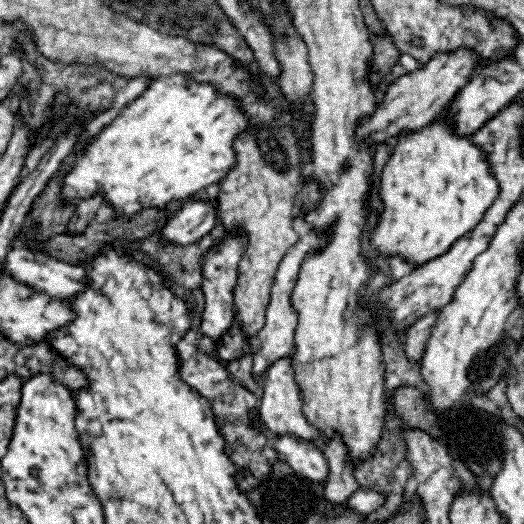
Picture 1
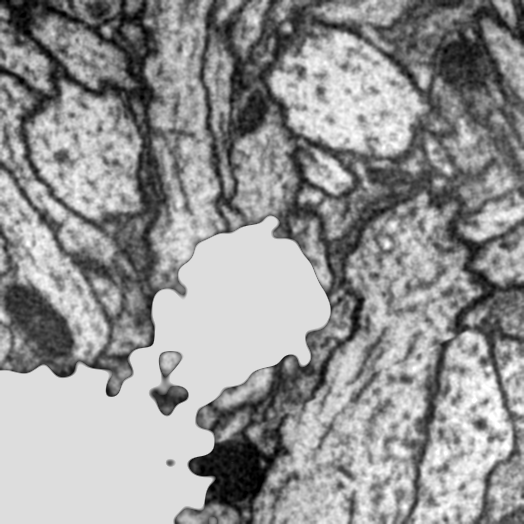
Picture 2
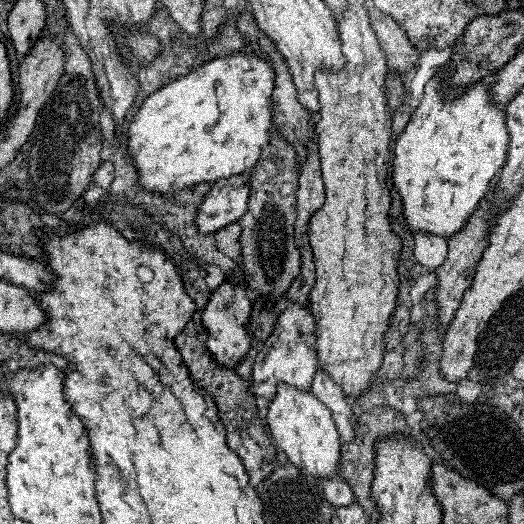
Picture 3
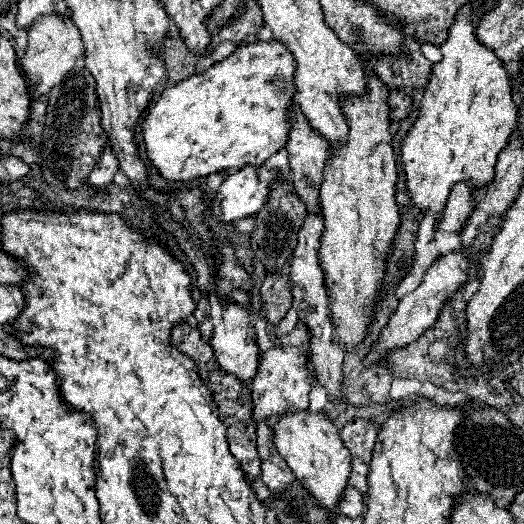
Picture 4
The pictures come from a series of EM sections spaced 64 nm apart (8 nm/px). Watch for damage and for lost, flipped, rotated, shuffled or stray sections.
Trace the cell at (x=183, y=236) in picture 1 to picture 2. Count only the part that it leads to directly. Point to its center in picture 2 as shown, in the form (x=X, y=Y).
(x=335, y=89)

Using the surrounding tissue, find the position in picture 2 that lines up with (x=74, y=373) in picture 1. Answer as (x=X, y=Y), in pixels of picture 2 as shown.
(x=462, y=322)

